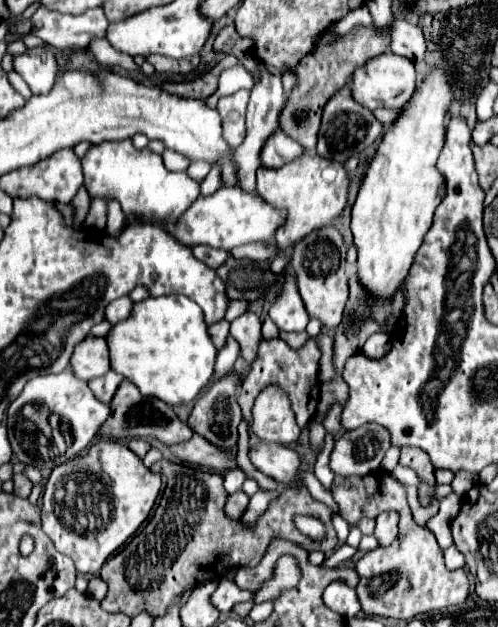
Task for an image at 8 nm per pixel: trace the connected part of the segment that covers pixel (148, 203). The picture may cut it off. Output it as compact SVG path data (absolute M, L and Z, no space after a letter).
M131 140L91 146L81 164L89 198L117 200L125 216L133 216L143 224L177 222L187 206L199 196L199 182L191 180L185 172L167 170L159 154L149 148L137 150Z

